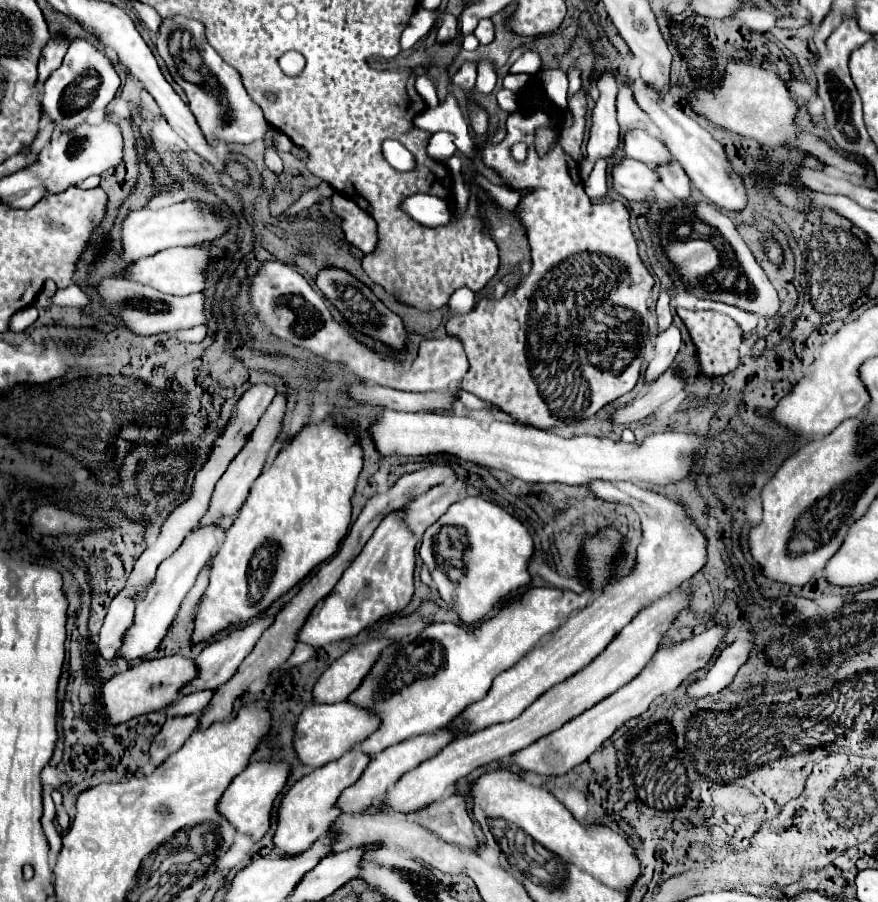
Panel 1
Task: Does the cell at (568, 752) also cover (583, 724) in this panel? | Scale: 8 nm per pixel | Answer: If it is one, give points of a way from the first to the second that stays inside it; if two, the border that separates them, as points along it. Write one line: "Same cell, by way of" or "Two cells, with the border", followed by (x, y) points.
Same cell, by way of (581, 739)

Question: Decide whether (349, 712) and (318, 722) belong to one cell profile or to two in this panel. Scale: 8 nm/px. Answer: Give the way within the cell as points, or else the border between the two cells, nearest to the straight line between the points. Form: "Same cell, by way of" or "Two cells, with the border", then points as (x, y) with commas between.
Same cell, by way of (333, 718)

